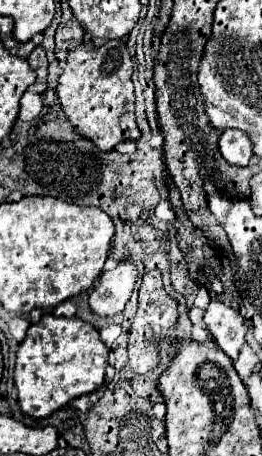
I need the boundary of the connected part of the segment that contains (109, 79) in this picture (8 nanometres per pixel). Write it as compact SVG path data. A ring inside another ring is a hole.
M83 40L67 56L65 72L59 76L57 96L71 120L73 128L93 138L99 150L111 150L123 140L139 140L141 132L135 120L135 96L133 96L133 60L125 40L109 40L103 46L95 46L91 40Z

